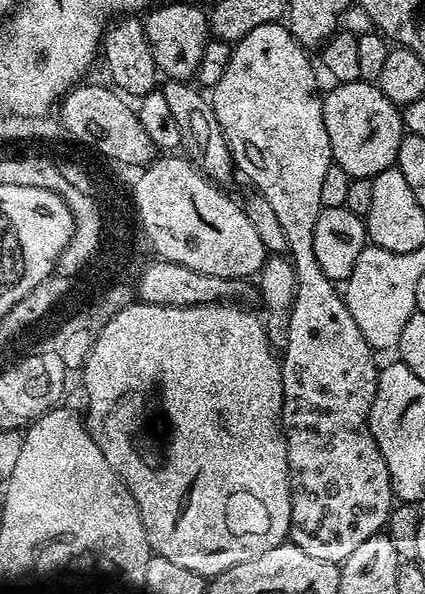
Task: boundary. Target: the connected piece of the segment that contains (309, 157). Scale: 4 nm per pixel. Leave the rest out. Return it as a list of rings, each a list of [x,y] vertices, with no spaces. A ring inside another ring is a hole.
[[[284,23],[264,24],[255,26],[251,34],[247,34],[242,40],[233,44],[231,62],[227,62],[227,70],[223,70],[223,78],[211,89],[211,103],[215,118],[222,128],[222,134],[229,144],[230,154],[238,173],[245,175],[254,184],[256,191],[275,210],[275,219],[279,226],[283,226],[283,234],[287,238],[289,251],[287,256],[292,261],[294,272],[297,275],[296,296],[290,310],[290,328],[287,330],[287,340],[280,357],[281,377],[283,378],[283,406],[281,407],[281,429],[285,432],[287,442],[287,462],[289,463],[289,493],[291,494],[291,522],[289,523],[288,539],[303,554],[312,554],[314,558],[323,558],[323,562],[331,562],[340,565],[347,558],[351,558],[352,552],[367,538],[378,535],[388,525],[389,514],[395,507],[395,497],[391,490],[391,478],[387,474],[387,462],[383,462],[383,454],[379,454],[379,446],[369,429],[369,411],[375,398],[377,389],[377,374],[379,364],[373,361],[374,349],[369,346],[369,339],[359,330],[355,318],[351,318],[351,310],[345,304],[345,297],[339,291],[338,285],[323,274],[323,266],[315,258],[315,218],[321,213],[321,199],[319,189],[323,187],[323,178],[327,175],[329,165],[333,163],[331,154],[331,142],[327,138],[327,126],[323,126],[323,110],[321,102],[322,93],[317,93],[317,76],[313,73],[313,64],[309,61],[310,53],[306,51],[300,42],[289,33]]]

